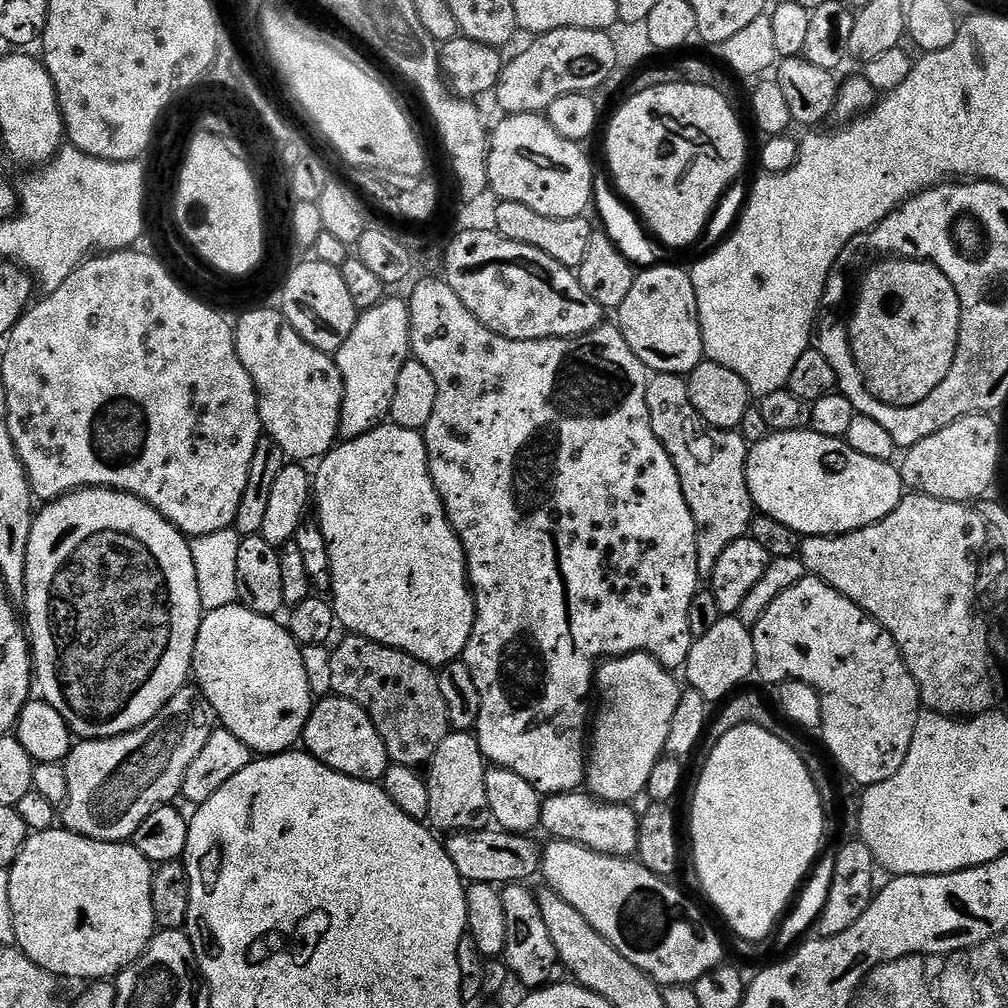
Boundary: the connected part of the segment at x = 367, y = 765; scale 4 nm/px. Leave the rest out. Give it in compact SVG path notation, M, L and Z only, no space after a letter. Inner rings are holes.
M335 694L323 697L313 707L304 727L302 744L308 755L330 766L338 776L349 776L361 782L383 781L390 763L386 746L366 710L353 700Z

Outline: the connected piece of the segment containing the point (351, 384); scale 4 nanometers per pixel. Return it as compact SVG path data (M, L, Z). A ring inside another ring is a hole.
M385 298L378 306L357 315L350 338L346 338L334 353L344 383L340 411L340 436L344 440L358 439L391 413L394 386L398 382L398 374L402 374L402 366L410 358L411 347L407 299Z

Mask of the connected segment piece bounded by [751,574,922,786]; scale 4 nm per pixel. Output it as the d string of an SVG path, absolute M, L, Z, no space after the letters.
M809 574L790 590L778 594L770 602L770 610L751 629L754 638L755 675L768 684L779 686L784 681L801 680L808 683L820 696L821 724L819 735L824 735L827 755L840 763L840 768L859 786L886 782L898 774L898 766L906 762L910 738L922 711L920 686L910 674L894 638L850 598L834 590L826 582Z

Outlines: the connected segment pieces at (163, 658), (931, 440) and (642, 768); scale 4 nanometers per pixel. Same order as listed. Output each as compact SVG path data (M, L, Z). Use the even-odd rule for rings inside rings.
M78 488L74 492L68 492L59 500L45 503L44 508L35 513L30 530L30 546L26 550L26 594L22 601L22 607L28 611L26 616L26 632L30 637L32 649L32 662L34 665L34 680L38 685L39 695L62 718L66 718L68 727L80 740L105 740L126 734L154 718L174 694L189 683L192 672L192 655L196 645L196 635L200 629L202 619L202 607L200 605L198 578L195 576L194 558L191 557L191 546L184 533L177 532L175 526L166 519L156 508L151 508L144 500L132 496L128 492L117 492L114 488ZM119 532L128 532L132 536L148 536L144 544L132 540L124 544L120 552L116 549L119 542ZM144 563L143 576L124 564Z
M988 414L963 416L954 422L937 427L928 438L903 453L904 461L899 461L900 476L904 479L905 489L913 493L949 500L955 504L968 504L979 501L989 495L988 487L996 480L996 471L1000 468L1000 428Z
M632 652L629 656L614 656L605 659L597 667L594 688L597 693L604 692L604 701L600 704L600 713L597 716L595 713L594 716L594 727L590 732L590 751L586 756L586 788L596 799L608 801L611 804L627 805L639 792L647 789L650 782L650 770L654 770L656 763L665 755L664 747L666 746L666 738L670 734L670 722L674 722L674 710L678 710L678 702L680 701L682 688L681 685L676 685L676 680L672 676L675 675L669 669L663 668L654 657L646 652Z

